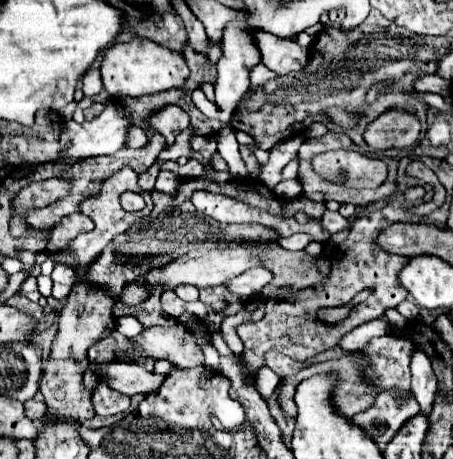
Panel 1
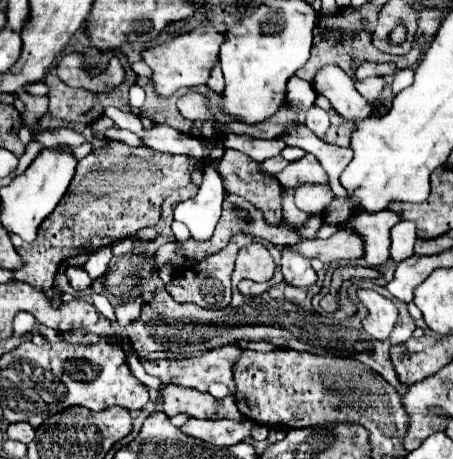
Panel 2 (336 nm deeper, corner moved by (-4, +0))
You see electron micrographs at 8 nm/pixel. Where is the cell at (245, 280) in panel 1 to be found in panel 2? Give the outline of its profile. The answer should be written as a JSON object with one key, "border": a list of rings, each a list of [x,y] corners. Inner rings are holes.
{"border":[[[283,249],[281,271],[283,271],[285,281],[293,287],[309,287],[317,281],[317,275],[311,267],[310,260],[289,249]]]}

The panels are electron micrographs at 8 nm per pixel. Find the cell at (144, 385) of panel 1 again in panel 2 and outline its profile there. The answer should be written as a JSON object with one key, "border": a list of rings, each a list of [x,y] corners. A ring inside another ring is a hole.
{"border":[[[163,385],[161,391],[161,407],[163,413],[169,417],[177,413],[189,413],[197,419],[215,419],[215,417],[227,417],[227,419],[243,419],[235,405],[235,397],[227,395],[223,399],[215,399],[209,393],[201,393],[197,389],[187,389],[181,385]]]}

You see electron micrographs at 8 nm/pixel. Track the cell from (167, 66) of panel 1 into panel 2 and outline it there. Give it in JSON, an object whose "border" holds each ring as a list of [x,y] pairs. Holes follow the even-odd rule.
{"border":[[[199,27],[199,29],[193,29],[185,35],[177,35],[177,37],[161,43],[157,47],[145,49],[141,53],[141,61],[145,61],[153,71],[151,81],[153,81],[157,97],[169,99],[181,87],[205,85],[209,79],[211,67],[217,61],[221,43],[223,43],[223,35],[217,33],[213,27]]]}

